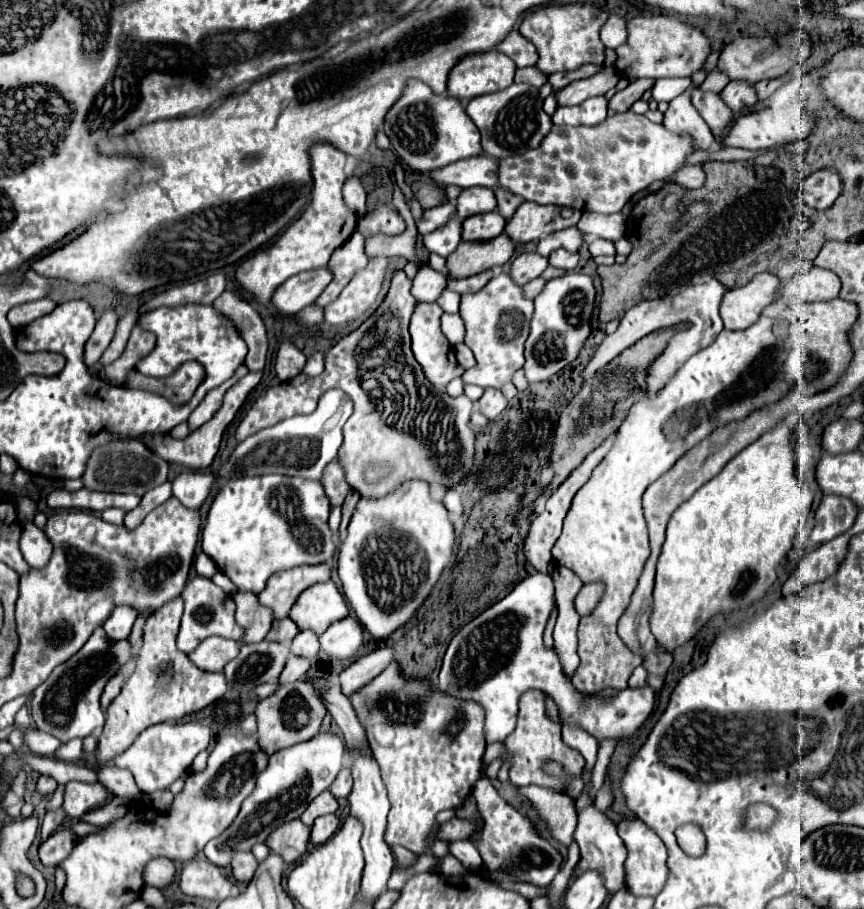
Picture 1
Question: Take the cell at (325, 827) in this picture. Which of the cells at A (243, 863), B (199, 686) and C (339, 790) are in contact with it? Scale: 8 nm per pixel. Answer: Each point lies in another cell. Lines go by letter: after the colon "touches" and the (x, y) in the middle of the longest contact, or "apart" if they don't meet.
A: apart
B: apart
C: apart

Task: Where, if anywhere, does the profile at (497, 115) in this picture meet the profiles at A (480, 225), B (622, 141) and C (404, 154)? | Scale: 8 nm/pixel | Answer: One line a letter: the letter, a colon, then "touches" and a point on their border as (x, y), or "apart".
A: apart
B: touches (527, 150)
C: touches (476, 126)

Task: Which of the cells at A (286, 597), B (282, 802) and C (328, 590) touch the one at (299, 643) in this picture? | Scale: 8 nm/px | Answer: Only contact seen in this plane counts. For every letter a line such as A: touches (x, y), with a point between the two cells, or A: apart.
A: apart
B: apart
C: touches (311, 629)

